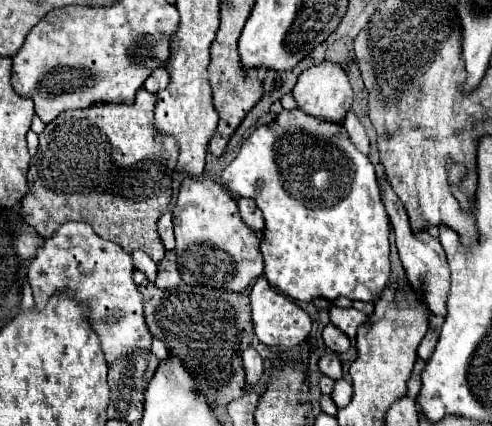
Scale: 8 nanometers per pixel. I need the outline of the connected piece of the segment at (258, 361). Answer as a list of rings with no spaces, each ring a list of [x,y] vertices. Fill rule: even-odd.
[[[248,348],[242,356],[244,360],[244,372],[246,372],[246,384],[254,386],[260,382],[262,372],[264,372],[264,360],[260,358],[260,354],[254,348]]]

